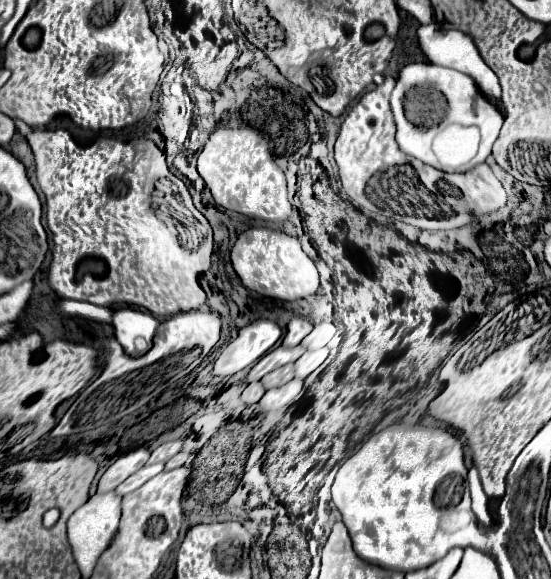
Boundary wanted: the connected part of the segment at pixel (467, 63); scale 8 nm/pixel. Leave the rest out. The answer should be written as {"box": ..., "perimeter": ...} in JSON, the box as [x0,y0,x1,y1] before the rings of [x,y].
{"box":[418,23,500,99],"perimeter":[[[436,23],[420,25],[420,29],[418,29],[418,45],[420,45],[422,53],[428,57],[430,63],[444,65],[444,67],[450,67],[450,69],[456,69],[456,71],[462,71],[462,73],[470,75],[472,79],[476,79],[478,89],[484,95],[488,95],[492,99],[500,99],[500,85],[498,85],[496,73],[482,61],[476,45],[472,43],[472,39],[466,33],[462,33],[457,29],[446,31],[438,27]]]}

